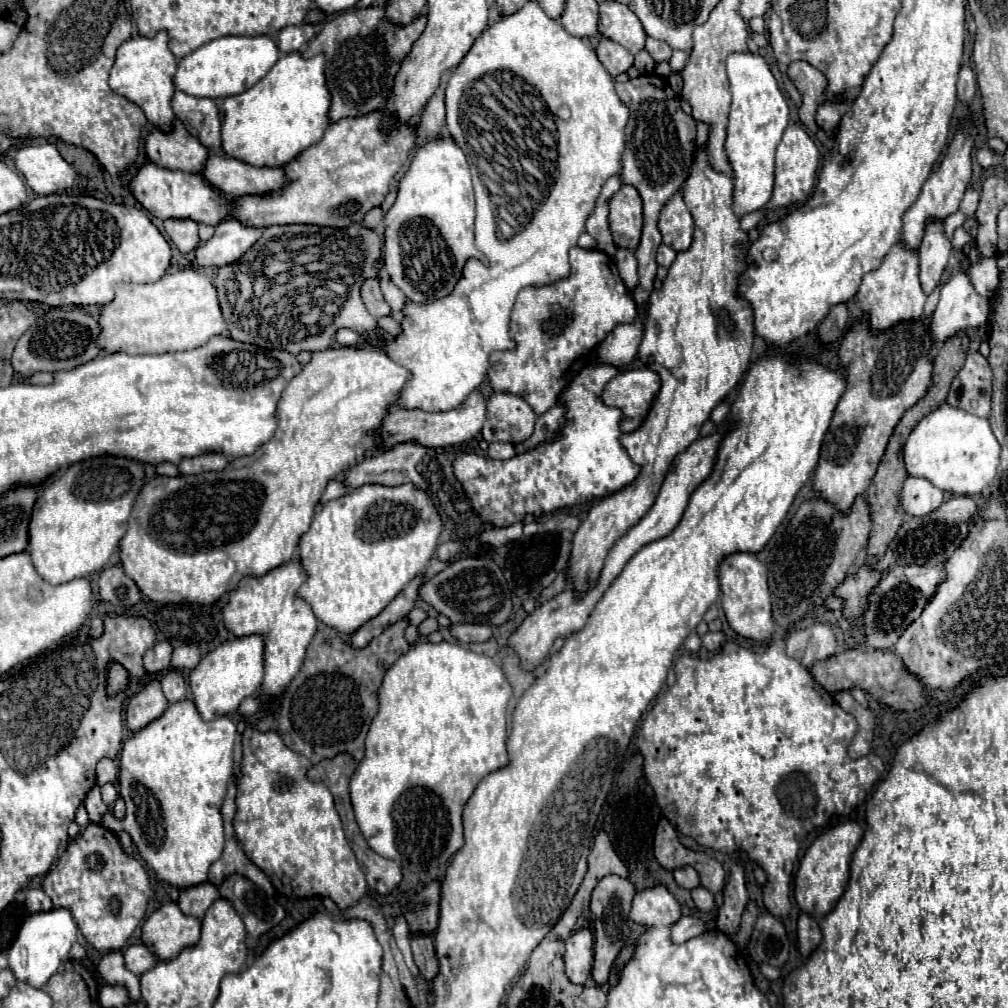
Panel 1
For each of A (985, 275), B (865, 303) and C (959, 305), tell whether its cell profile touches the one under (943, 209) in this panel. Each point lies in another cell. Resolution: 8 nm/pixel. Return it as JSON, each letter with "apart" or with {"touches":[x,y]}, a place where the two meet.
{"A":"apart","B":{"touches":[906,248]},"C":"apart"}

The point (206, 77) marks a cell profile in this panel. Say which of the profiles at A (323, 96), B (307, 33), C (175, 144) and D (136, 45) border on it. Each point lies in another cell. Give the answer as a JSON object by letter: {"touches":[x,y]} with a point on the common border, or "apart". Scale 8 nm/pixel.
{"A":{"touches":[255,83]},"B":{"touches":[277,45]},"C":"apart","D":{"touches":[173,76]}}

